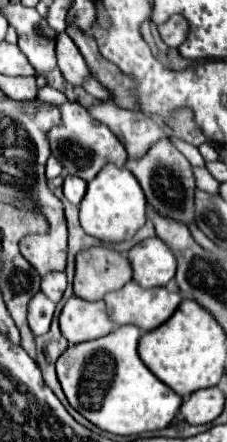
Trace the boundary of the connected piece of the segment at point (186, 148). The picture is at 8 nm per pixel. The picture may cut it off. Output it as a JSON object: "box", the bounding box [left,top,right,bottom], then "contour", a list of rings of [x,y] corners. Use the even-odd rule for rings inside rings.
{"box":[172,139,206,167],"contour":[[[172,139],[172,143],[174,143],[176,149],[192,163],[192,167],[204,167],[204,165],[206,165],[204,159],[202,159],[202,155],[200,155],[200,151],[198,151],[196,147],[192,147],[192,145],[188,145],[188,143],[180,141],[180,139]]]}

